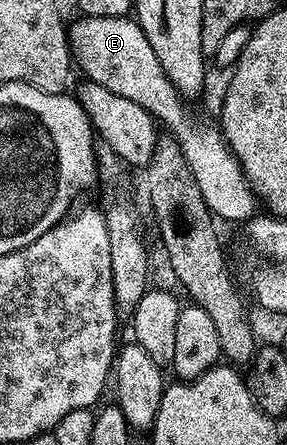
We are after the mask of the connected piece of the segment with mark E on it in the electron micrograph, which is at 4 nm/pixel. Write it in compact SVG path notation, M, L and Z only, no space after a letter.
M77 17L67 27L72 58L85 70L84 78L91 83L103 85L103 89L111 89L111 93L119 93L119 97L128 97L135 105L143 105L149 114L177 142L183 157L187 157L187 165L191 165L191 173L195 173L195 182L199 184L199 193L203 193L203 201L207 201L210 211L218 220L230 219L237 225L254 217L259 207L259 200L249 186L239 161L233 150L227 145L220 126L204 123L197 119L190 104L167 81L167 73L163 73L163 65L159 65L159 57L155 57L155 49L151 49L151 41L143 33L143 29L133 17Z

